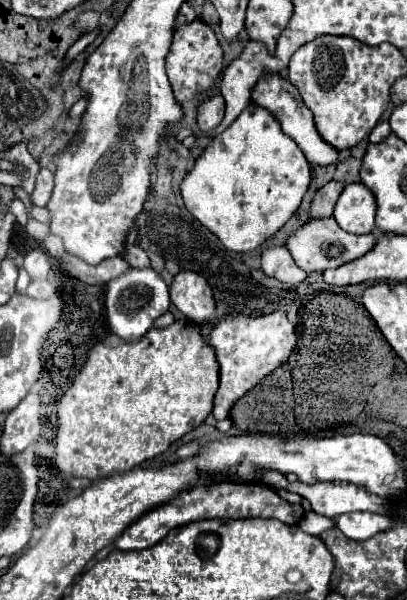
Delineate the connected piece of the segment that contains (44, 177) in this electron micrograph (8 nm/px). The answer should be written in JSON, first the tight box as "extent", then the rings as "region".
{"extent":[32,167,54,207],"region":[[[46,167],[40,169],[38,179],[36,179],[36,187],[32,193],[32,203],[38,207],[44,207],[52,195],[52,187],[54,187],[54,173]]]}

